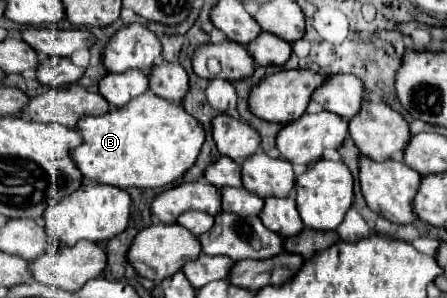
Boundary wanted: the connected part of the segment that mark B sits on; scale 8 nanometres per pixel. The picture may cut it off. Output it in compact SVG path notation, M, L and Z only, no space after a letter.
M142 94L130 100L130 104L110 108L100 116L82 116L76 124L76 130L82 134L82 144L72 148L72 160L78 164L84 180L118 188L162 188L176 182L194 164L204 142L202 126L182 106L176 106L154 94Z

